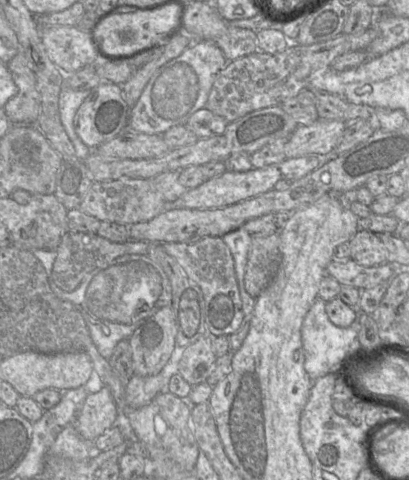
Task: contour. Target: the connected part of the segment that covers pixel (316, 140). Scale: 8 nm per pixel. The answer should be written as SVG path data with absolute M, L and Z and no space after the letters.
M330 119L298 125L286 140L285 157L331 156L345 127L346 122Z

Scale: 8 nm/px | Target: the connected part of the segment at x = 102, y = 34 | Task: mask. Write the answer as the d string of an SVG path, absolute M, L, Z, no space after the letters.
M168 5L154 10L134 10L131 13L112 14L103 19L96 28L96 40L105 52L111 54L134 51L157 41L171 29L176 22L177 11L176 5Z

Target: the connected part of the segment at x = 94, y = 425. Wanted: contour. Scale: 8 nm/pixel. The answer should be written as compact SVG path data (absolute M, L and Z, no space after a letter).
M103 386L98 392L88 394L84 404L75 420L75 429L79 435L87 440L94 441L106 430L119 422L119 409L112 397L112 393L107 386Z

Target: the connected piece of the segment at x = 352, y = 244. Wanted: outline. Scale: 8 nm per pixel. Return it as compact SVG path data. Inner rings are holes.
M359 229L348 242L350 258L362 266L372 267L387 262L387 249L378 235Z

